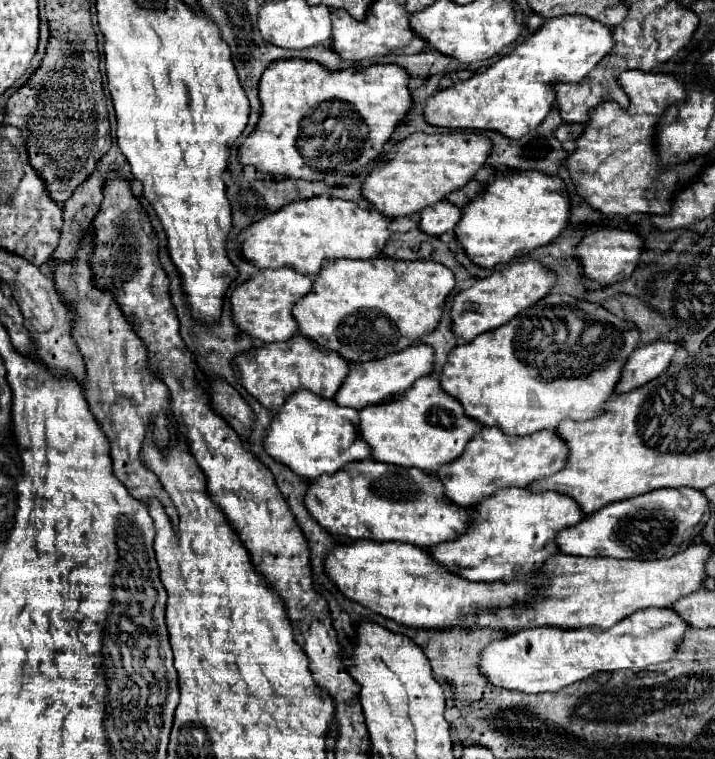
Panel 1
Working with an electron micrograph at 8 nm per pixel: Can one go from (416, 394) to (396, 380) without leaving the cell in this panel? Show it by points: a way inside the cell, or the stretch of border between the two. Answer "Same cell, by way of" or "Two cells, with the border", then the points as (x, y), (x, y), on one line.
Two cells, with the border (360, 410), (369, 405), (378, 405), (379, 403), (401, 397), (417, 379), (433, 375)

